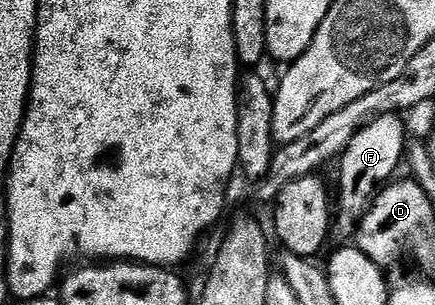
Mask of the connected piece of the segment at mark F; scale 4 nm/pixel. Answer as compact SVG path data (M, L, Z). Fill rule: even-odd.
M388 113L387 115L379 115L379 119L375 119L371 123L367 123L367 127L363 127L355 135L355 139L351 139L351 143L347 143L347 147L341 153L339 158L339 166L341 170L337 173L337 193L335 189L335 233L341 237L345 237L354 232L357 226L361 224L361 216L368 211L370 205L373 204L374 197L381 192L382 188L394 180L397 168L402 168L403 158L405 155L405 142L407 140L405 132L404 120L396 113Z

